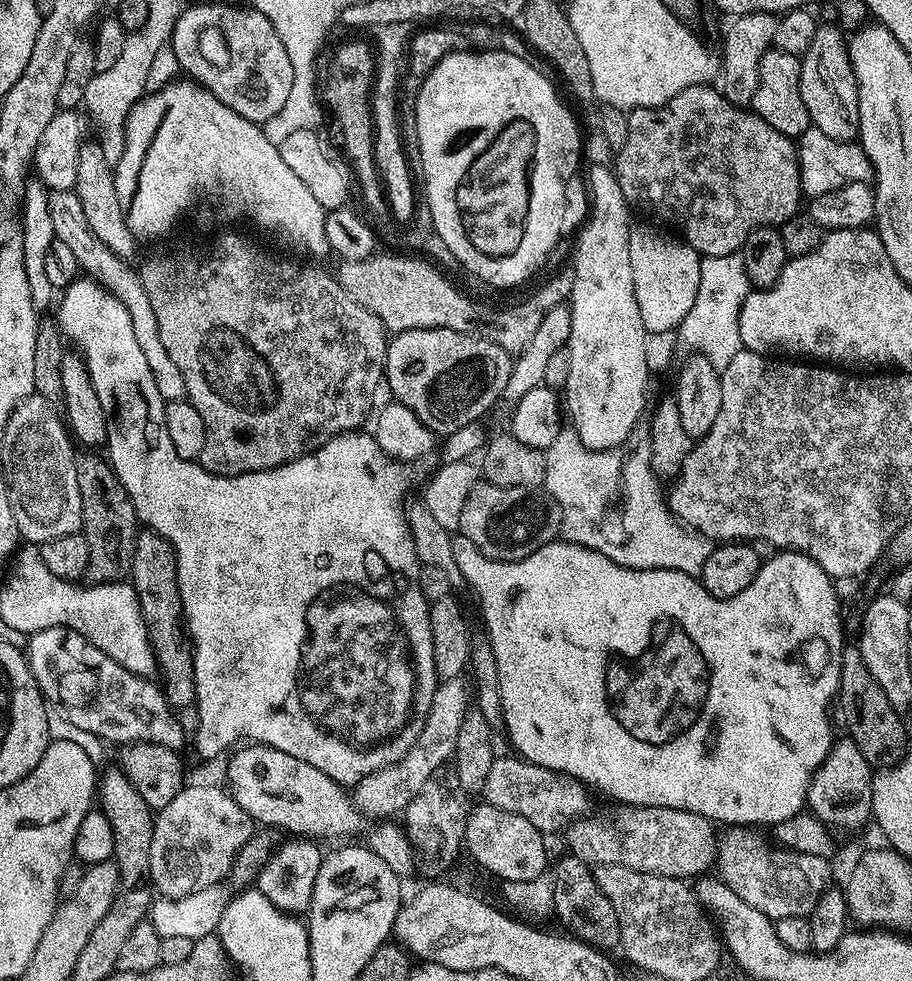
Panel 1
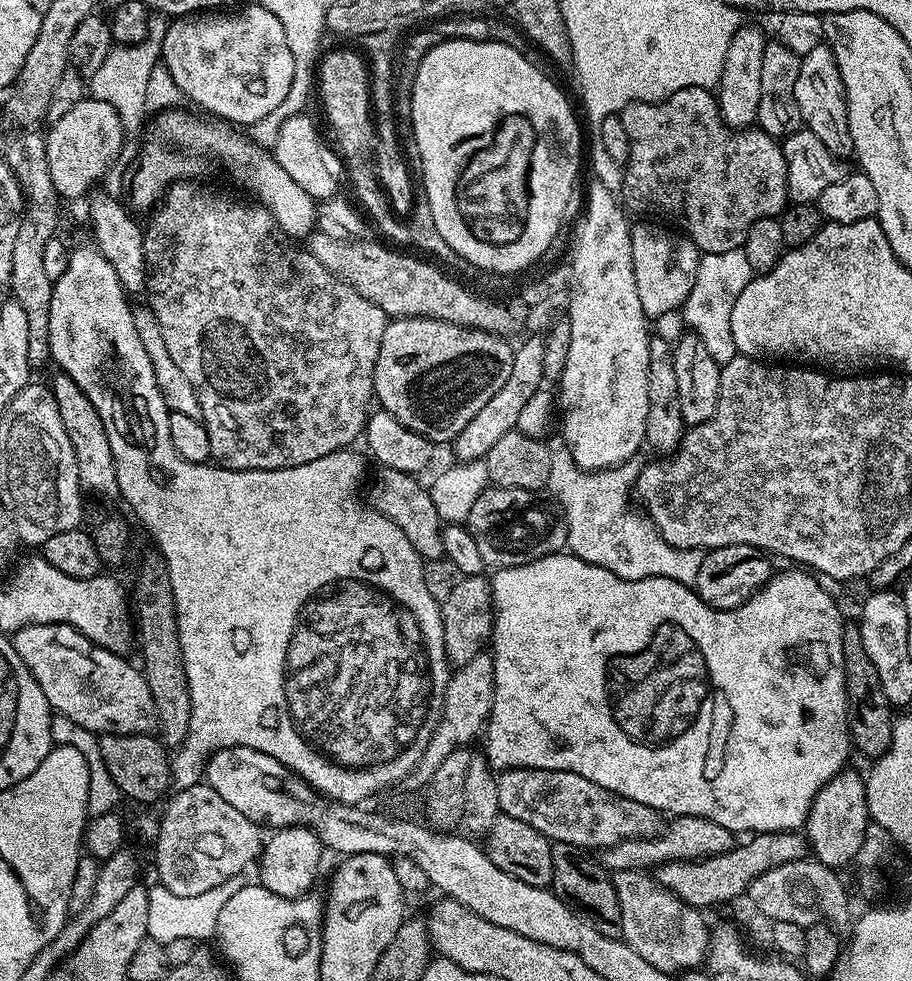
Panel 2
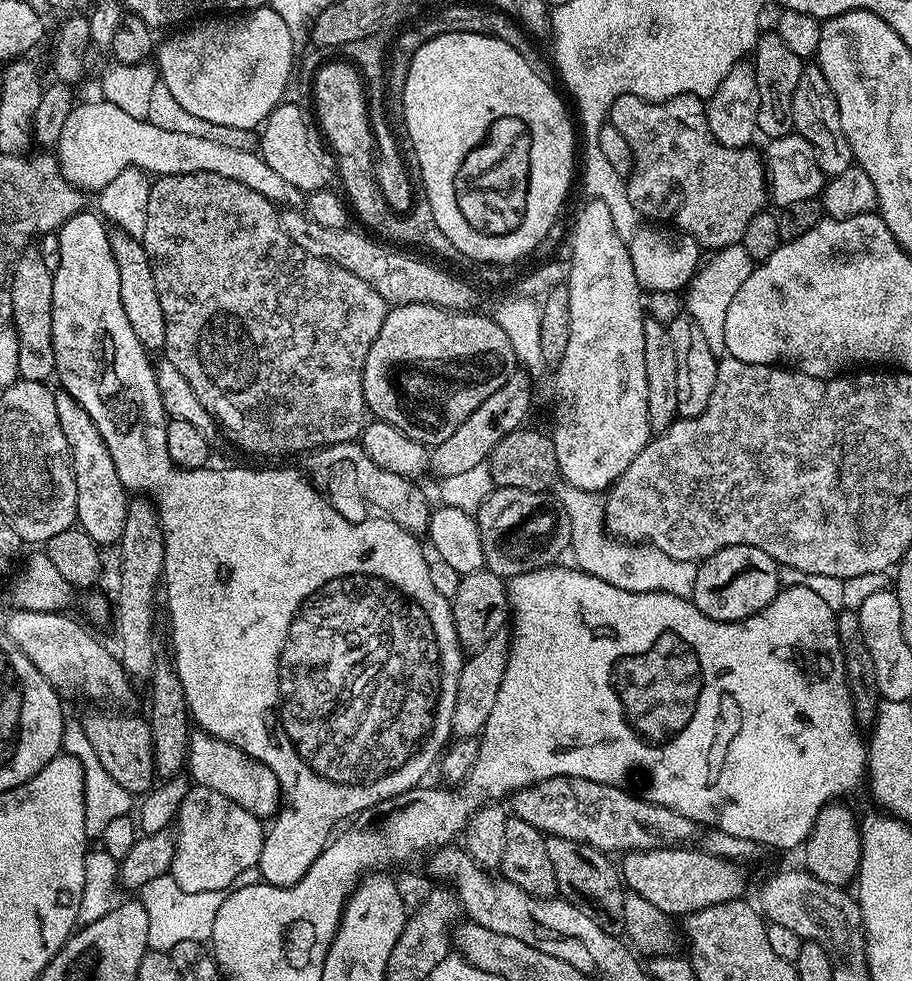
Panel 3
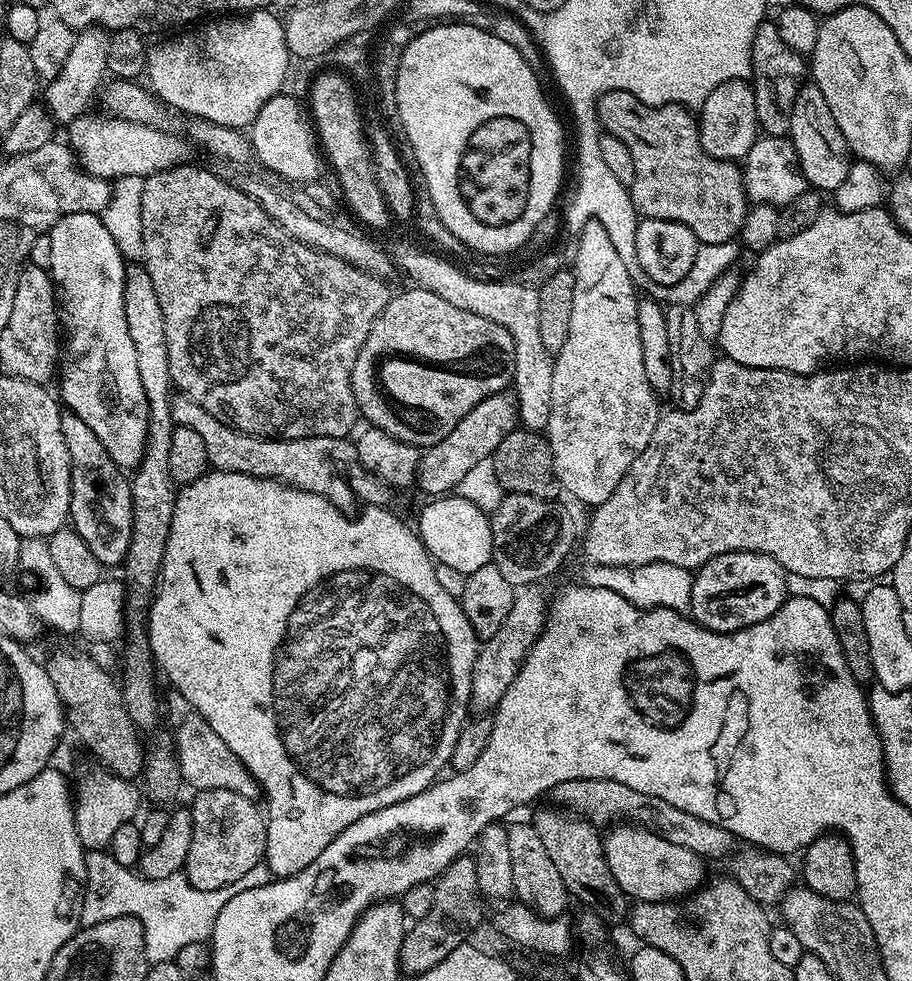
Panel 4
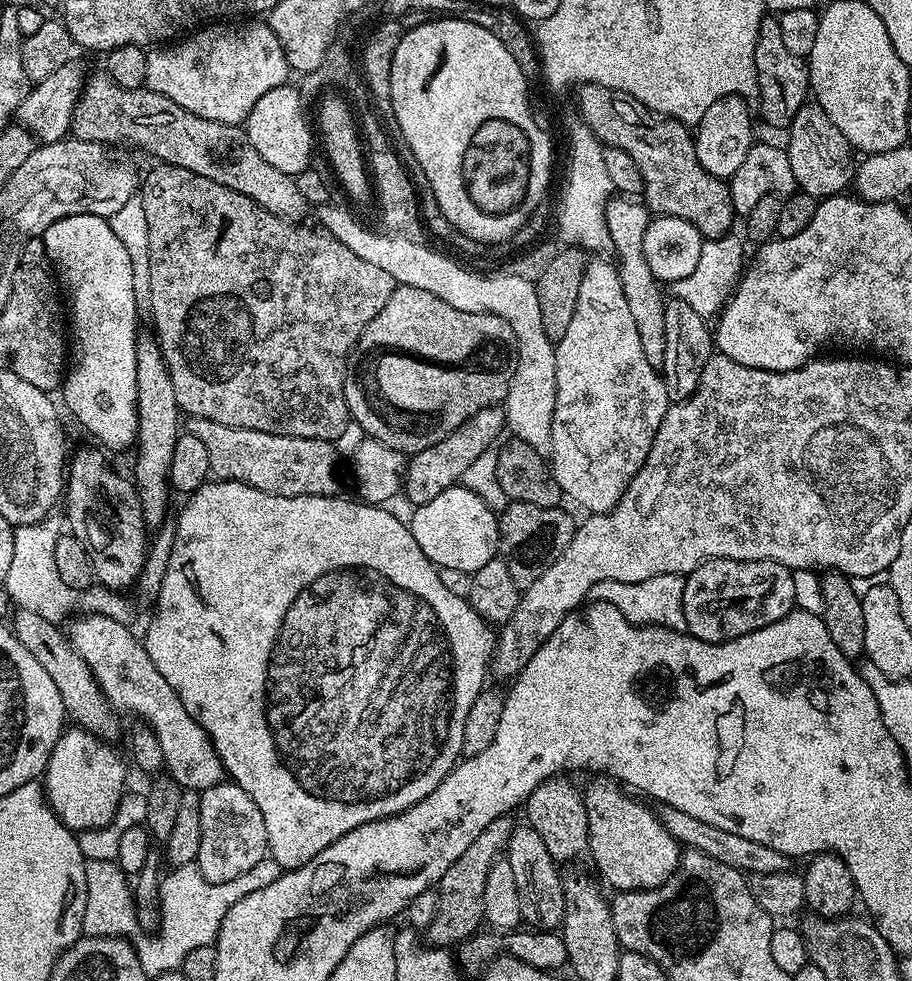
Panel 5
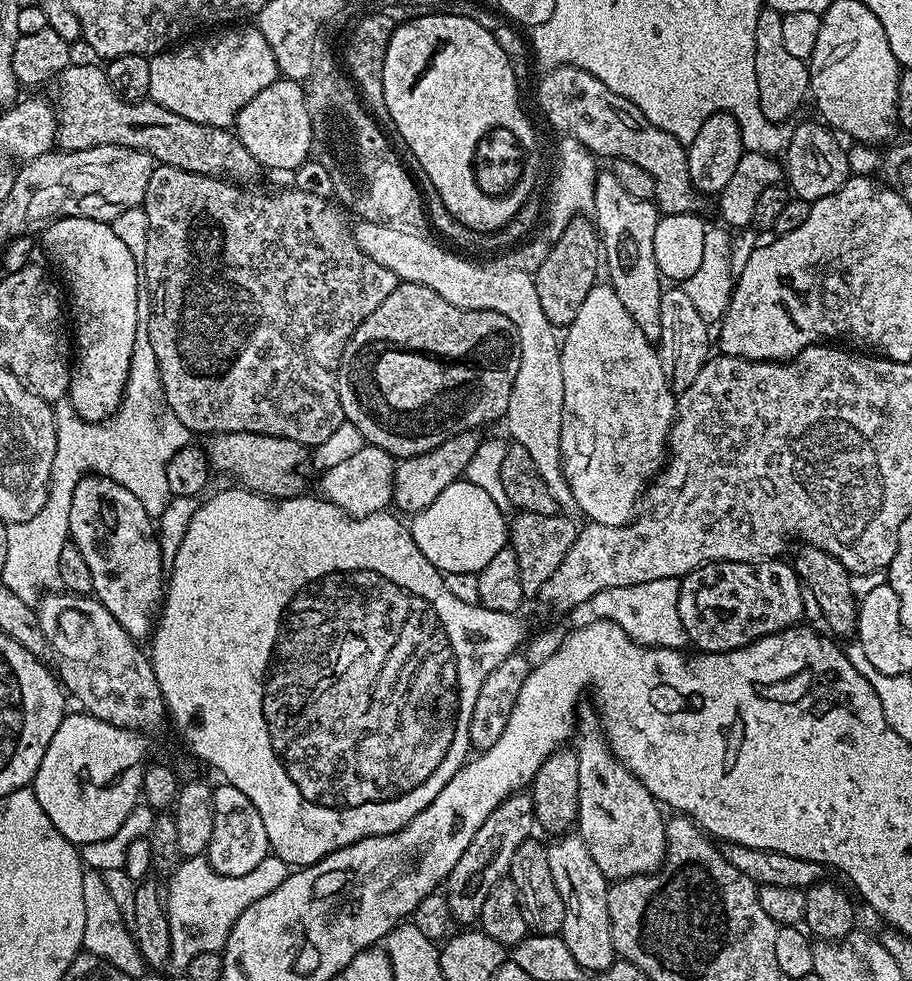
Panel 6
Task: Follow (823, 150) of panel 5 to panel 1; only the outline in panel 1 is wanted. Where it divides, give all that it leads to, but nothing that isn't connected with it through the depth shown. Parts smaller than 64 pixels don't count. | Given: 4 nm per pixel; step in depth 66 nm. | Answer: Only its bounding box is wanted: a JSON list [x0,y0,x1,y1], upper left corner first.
[800,27,860,141]

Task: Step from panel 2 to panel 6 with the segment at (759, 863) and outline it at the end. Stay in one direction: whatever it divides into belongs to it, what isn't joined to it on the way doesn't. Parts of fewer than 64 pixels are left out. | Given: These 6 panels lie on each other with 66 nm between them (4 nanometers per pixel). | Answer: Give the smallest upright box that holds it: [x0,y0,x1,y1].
[574,715,668,882]

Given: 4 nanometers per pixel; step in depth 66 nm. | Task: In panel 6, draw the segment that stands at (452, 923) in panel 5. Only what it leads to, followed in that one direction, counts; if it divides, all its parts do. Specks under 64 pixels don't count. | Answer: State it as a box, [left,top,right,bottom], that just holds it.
[446,794,535,926]

